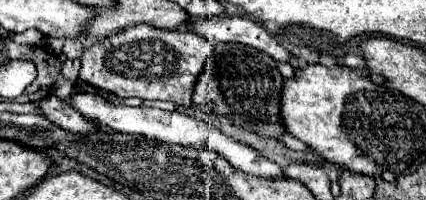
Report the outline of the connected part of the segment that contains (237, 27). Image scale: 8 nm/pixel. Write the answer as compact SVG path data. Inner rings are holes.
M218 16L218 18L198 18L190 20L188 26L184 26L196 34L202 34L210 42L240 42L244 46L256 48L260 52L270 54L278 62L288 62L292 54L282 48L274 38L254 20L250 18L230 18L230 16Z

